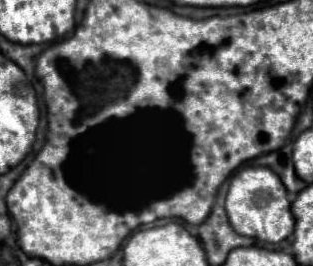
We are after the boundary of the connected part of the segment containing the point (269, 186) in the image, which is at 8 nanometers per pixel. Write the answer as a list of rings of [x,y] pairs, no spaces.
[[[241,167],[233,177],[225,201],[229,223],[239,235],[255,237],[267,243],[279,243],[293,233],[295,217],[287,199],[287,189],[279,175],[269,167]]]

